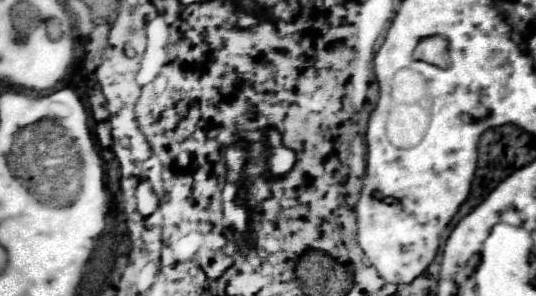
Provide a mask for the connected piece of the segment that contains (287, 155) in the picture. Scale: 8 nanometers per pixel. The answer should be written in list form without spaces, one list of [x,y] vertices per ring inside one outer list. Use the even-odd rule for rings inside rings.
[[[270,130],[270,132],[266,134],[266,140],[268,140],[268,152],[270,152],[268,172],[270,172],[274,178],[286,174],[286,172],[294,166],[294,160],[296,160],[294,152],[282,146],[282,138],[280,138],[278,130]]]

